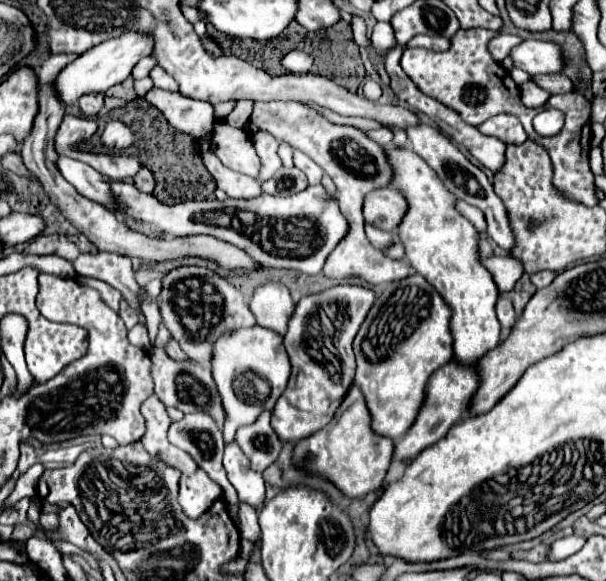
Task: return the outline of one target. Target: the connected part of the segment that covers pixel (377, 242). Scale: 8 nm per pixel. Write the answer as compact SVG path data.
M366 224L366 236L368 236L370 244L372 244L374 248L380 248L380 250L390 248L390 246L394 244L394 240L398 238L396 232L386 232L386 230L380 230L380 228L370 226L370 224Z

